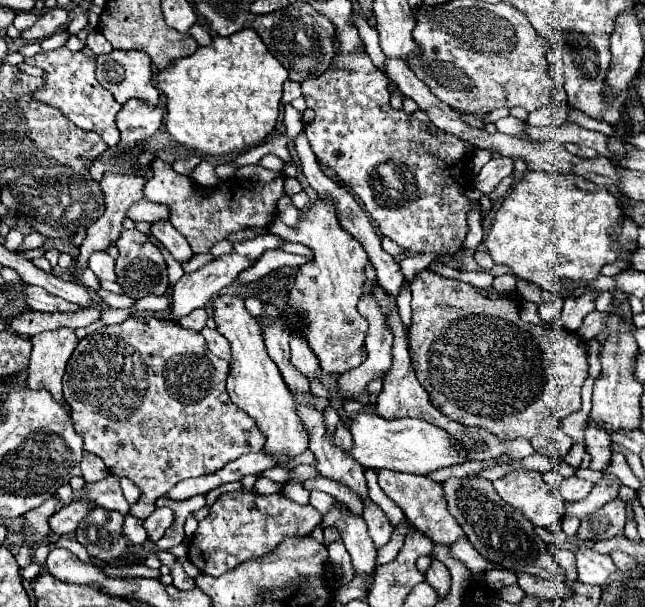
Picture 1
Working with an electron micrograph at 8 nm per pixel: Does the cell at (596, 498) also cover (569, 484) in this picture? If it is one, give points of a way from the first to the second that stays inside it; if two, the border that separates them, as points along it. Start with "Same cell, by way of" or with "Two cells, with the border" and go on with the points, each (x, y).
Two cells, with the border (567, 502), (583, 501), (590, 494), (593, 485)

